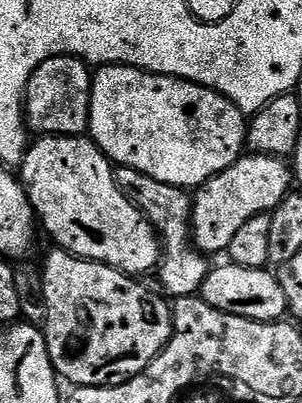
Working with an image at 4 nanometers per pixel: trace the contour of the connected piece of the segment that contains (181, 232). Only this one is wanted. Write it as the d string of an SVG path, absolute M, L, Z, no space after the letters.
M117 167L113 176L121 192L128 199L133 200L135 206L143 212L149 219L149 224L161 236L163 254L155 272L156 278L161 278L160 290L170 300L197 295L203 281L209 276L211 263L202 252L197 250L193 242L193 200L190 192L184 187L155 181L155 177L147 177L147 173L130 167Z

